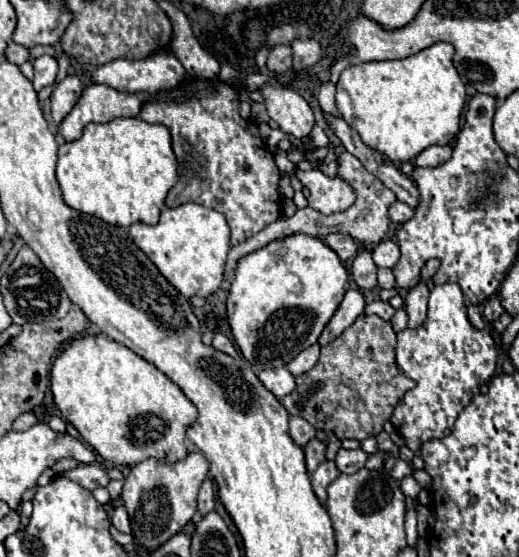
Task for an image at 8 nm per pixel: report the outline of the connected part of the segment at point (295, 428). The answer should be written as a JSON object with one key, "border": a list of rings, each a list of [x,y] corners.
{"border":[[[289,417],[289,435],[293,437],[293,441],[301,447],[305,447],[313,437],[315,437],[315,429],[311,427],[311,423],[307,423],[303,417]]]}

